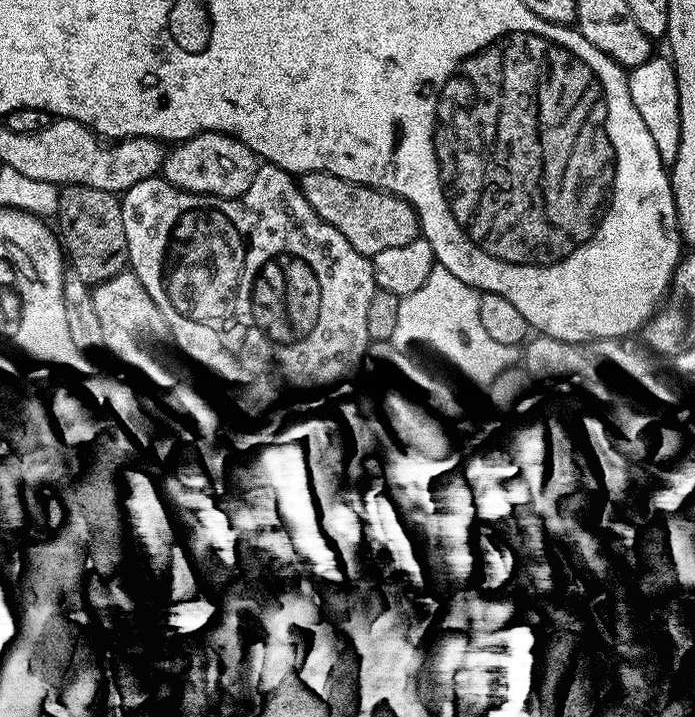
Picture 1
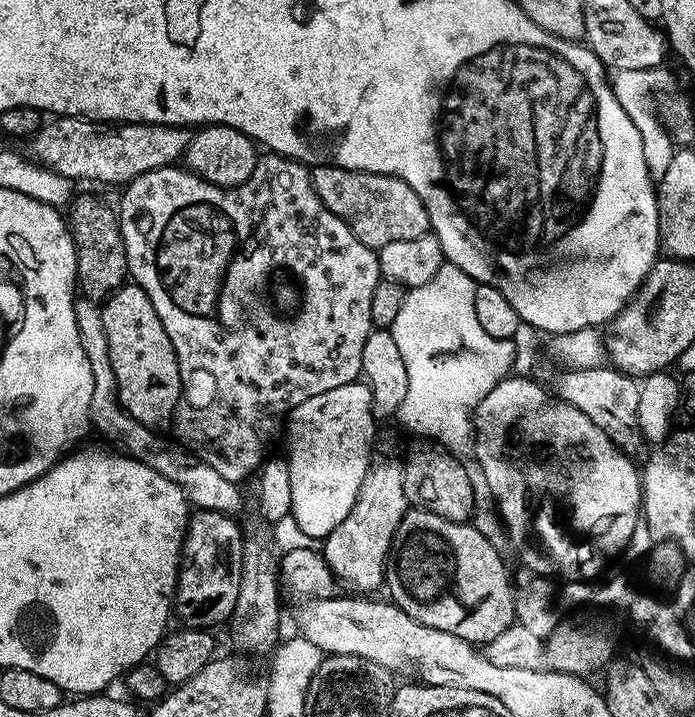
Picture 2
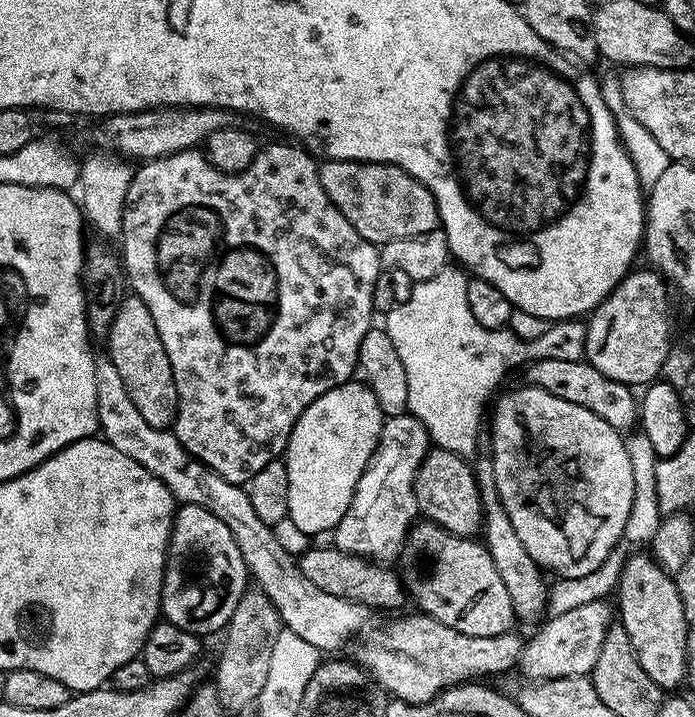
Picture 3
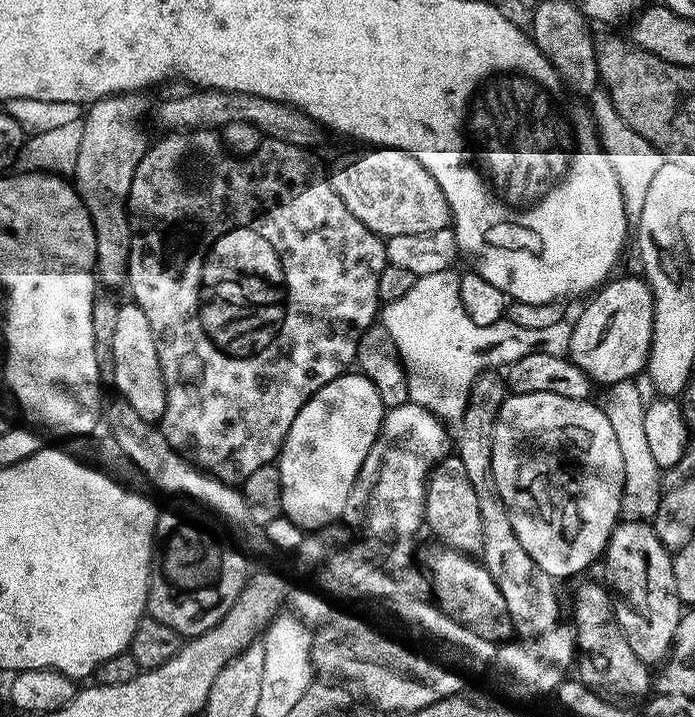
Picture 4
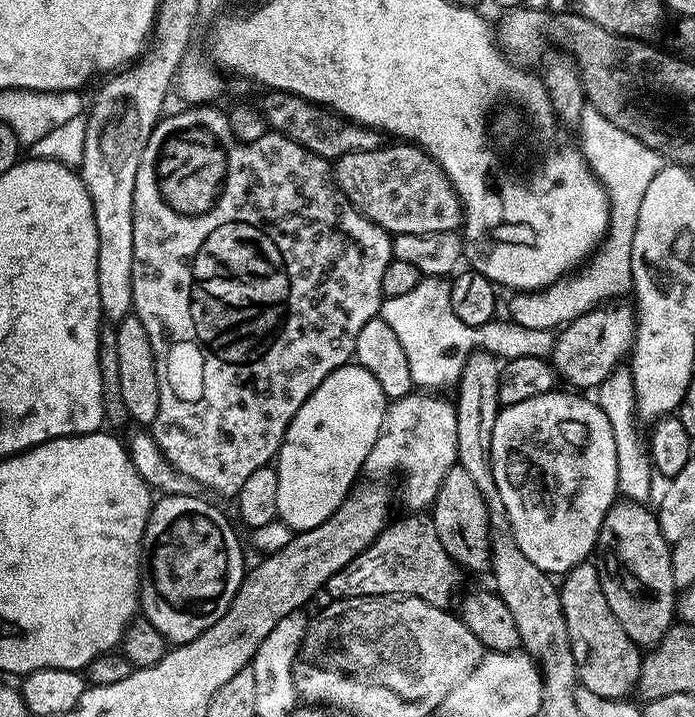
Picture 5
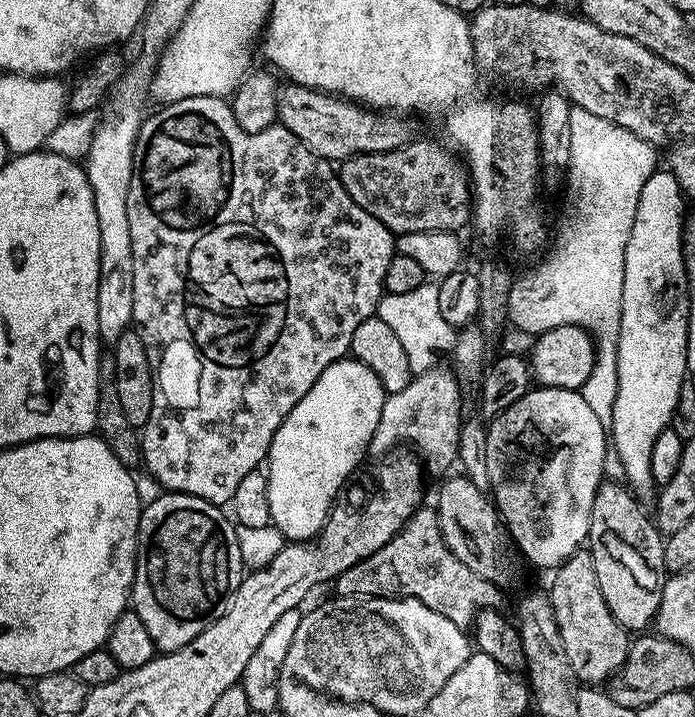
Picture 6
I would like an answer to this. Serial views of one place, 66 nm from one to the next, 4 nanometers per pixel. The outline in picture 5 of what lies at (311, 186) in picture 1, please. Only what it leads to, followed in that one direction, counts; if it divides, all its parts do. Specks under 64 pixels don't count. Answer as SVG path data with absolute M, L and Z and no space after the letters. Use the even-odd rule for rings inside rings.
M392 142L392 145L355 152L341 156L334 164L336 185L352 201L352 205L370 222L382 226L390 234L438 234L457 231L464 223L464 208L460 205L460 194L449 190L450 184L442 178L436 156L427 156L423 147L411 142Z

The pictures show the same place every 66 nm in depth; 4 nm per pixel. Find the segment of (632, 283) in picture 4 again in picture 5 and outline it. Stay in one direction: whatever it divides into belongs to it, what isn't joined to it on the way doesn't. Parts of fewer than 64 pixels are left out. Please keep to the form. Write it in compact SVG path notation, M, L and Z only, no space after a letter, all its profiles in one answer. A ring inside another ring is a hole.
M609 302L601 307L591 308L590 311L587 312L586 314L582 314L578 318L569 320L567 324L563 325L563 327L561 327L559 331L555 333L552 342L552 353L550 355L550 363L553 370L556 371L557 377L559 377L559 379L563 381L563 383L564 380L566 383L568 383L565 385L571 386L573 389L576 390L588 390L584 388L591 388L591 390L596 390L598 389L601 383L603 383L609 376L611 376L613 373L617 371L617 369L621 367L619 366L619 364L622 363L623 360L625 363L626 357L632 351L632 343L634 342L634 338L636 337L636 310L631 303L628 304L620 304L620 303L624 302Z

